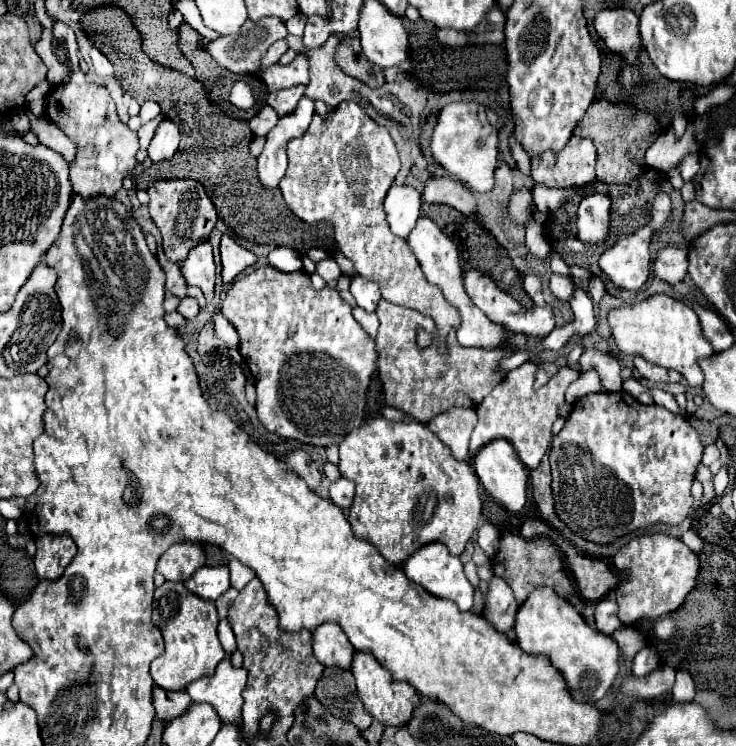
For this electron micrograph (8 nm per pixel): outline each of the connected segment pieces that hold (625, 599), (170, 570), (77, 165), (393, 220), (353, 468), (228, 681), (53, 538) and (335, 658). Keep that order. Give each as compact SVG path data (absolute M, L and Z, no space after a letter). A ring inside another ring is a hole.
M656 533L632 539L622 547L614 557L614 567L622 579L616 587L618 617L624 625L634 625L636 621L658 619L676 611L684 597L696 587L700 561L680 539Z
M176 543L160 557L158 571L168 581L186 581L202 565L206 565L206 553L200 545Z
M76 71L72 73L68 83L56 87L56 91L50 93L46 115L78 147L76 161L70 167L72 193L84 199L90 199L96 195L114 197L114 193L122 187L122 179L130 175L136 167L134 155L138 151L138 139L136 139L136 133L130 131L126 123L118 119L118 113L108 89L88 81L82 71Z
M392 185L386 199L384 211L390 231L402 239L410 235L420 217L420 193L410 185Z
M384 417L366 421L362 427L348 433L340 443L338 469L342 477L356 483L354 503L348 511L352 531L362 539L370 539L392 565L402 567L404 559L408 559L412 551L418 551L424 543L434 541L444 543L452 555L460 555L472 533L478 529L482 501L478 497L478 477L472 465L454 459L448 447L424 423L414 419L396 423Z
M226 657L216 667L216 673L212 677L190 683L186 691L196 703L210 703L220 715L222 723L234 723L238 729L242 729L242 691L246 687L246 681L248 671L244 667L232 667L230 657Z
M40 535L36 539L36 573L40 579L56 581L76 555L76 543L68 535Z
M322 623L312 631L312 647L316 659L326 667L348 669L354 657L354 647L338 623Z

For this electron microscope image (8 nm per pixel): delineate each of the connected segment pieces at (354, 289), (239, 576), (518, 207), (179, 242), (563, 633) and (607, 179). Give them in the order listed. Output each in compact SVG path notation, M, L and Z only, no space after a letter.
M352 277L352 283L350 283L350 293L354 295L358 307L362 307L364 311L372 313L376 311L382 295L380 295L380 287L376 281L372 279L366 279L366 277Z
M224 553L224 557L228 559L228 567L230 567L230 575L232 575L232 577L230 577L230 585L232 585L234 589L244 589L244 587L248 585L248 581L256 577L254 571L248 569L248 567L244 567L238 559L234 559L234 557L230 557L230 555L226 555L226 553Z
M522 189L522 191L516 191L512 197L510 197L510 205L508 205L508 215L512 217L514 223L518 225L526 225L526 219L530 217L530 207L532 203L532 191L530 189Z
M192 179L156 181L150 185L148 195L150 195L150 203L148 203L150 215L164 239L166 257L174 263L182 263L192 247L208 241L208 237L218 221L214 203L208 197L208 193L204 191L204 187Z
M548 587L534 589L530 597L520 605L514 629L516 641L524 653L550 657L552 665L562 671L576 701L596 703L614 685L620 671L616 641L592 629L574 609L574 605L552 593Z
M606 99L594 101L584 119L574 129L578 137L590 137L598 149L598 161L596 161L596 177L602 183L622 183L630 185L638 181L638 177L648 169L644 165L644 151L658 139L660 125L656 117L648 111L640 109L628 109L614 105Z

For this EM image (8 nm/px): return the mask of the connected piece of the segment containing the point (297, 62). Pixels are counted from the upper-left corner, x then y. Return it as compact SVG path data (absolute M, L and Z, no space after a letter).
M296 55L290 65L272 65L262 75L268 91L280 91L296 85L308 83L308 59L304 55Z

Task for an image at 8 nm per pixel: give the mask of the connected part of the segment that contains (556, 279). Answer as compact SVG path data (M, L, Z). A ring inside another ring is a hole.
M552 275L550 279L550 291L562 299L562 301L568 301L572 297L572 291L574 291L574 281L570 277L562 277L562 275Z

